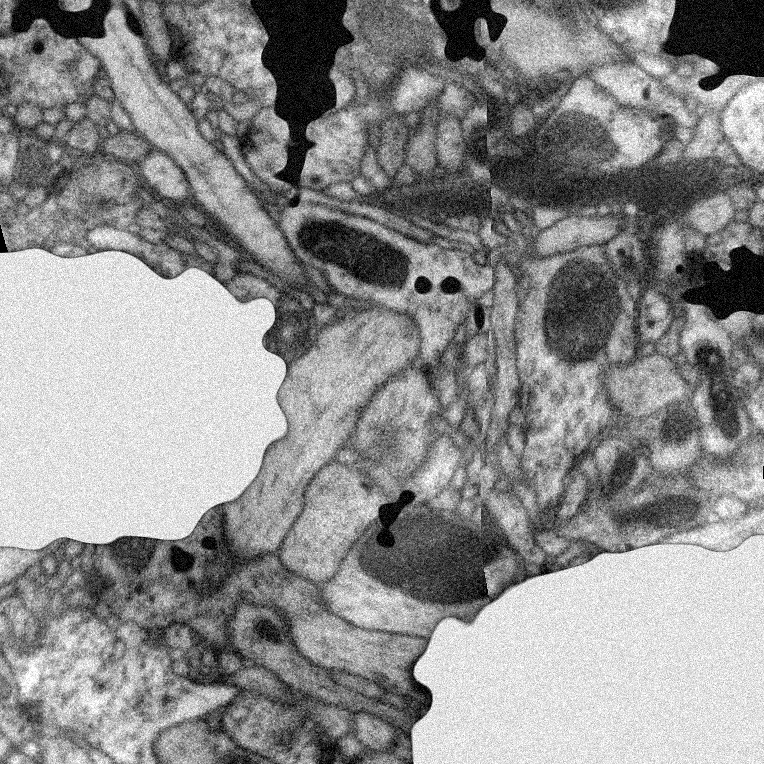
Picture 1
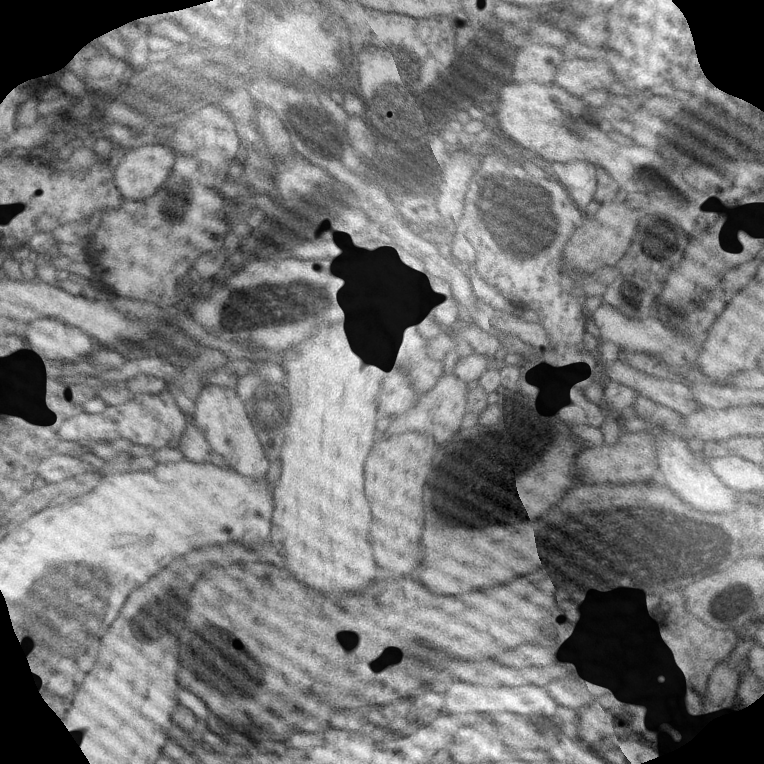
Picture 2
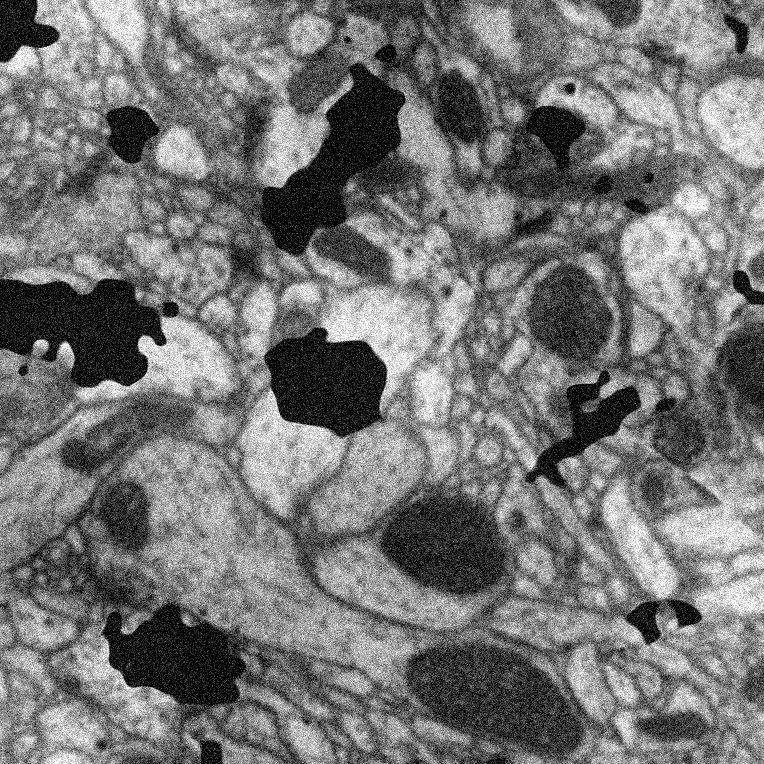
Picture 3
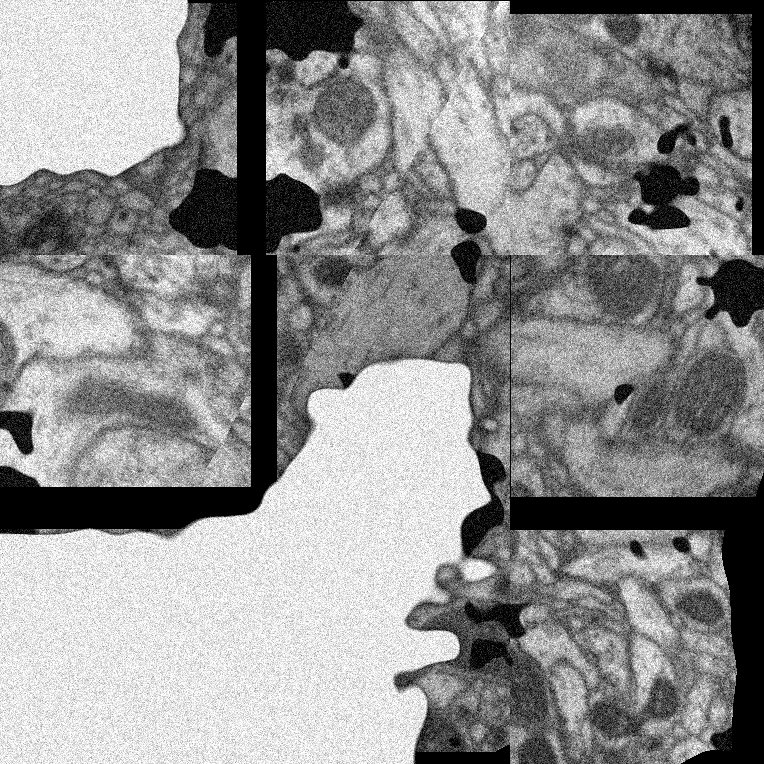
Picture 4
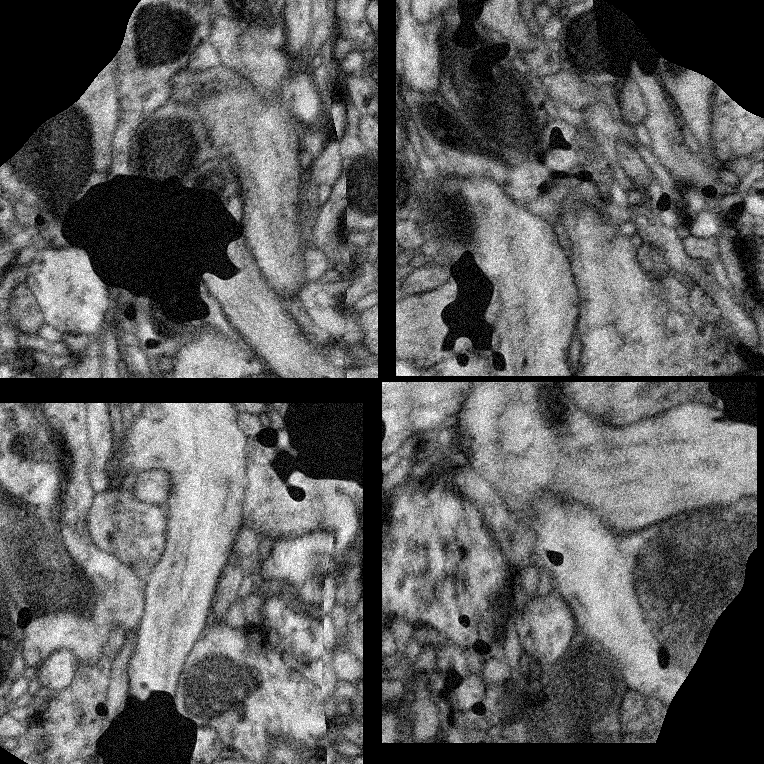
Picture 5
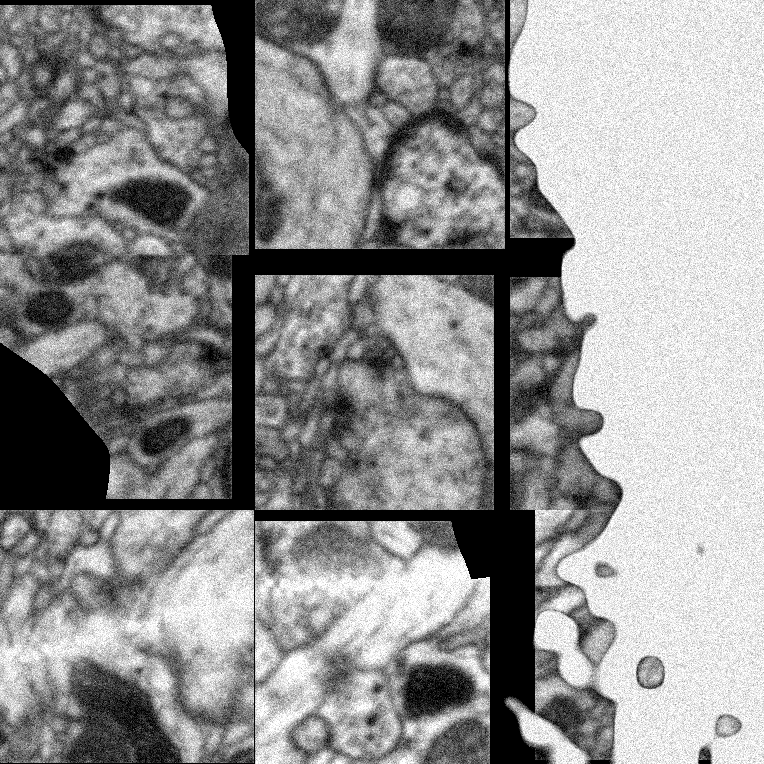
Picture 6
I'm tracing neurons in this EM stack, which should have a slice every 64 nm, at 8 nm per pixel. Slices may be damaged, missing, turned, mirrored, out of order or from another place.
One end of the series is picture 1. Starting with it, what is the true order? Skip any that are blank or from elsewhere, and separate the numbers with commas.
1, 2, 3, 4, 5, 6

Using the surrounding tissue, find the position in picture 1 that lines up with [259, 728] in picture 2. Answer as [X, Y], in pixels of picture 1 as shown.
[114, 597]

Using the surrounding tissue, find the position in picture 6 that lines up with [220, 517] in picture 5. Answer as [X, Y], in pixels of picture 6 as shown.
[292, 672]

